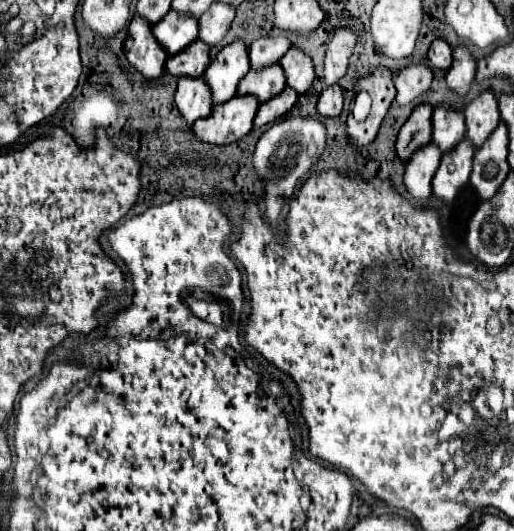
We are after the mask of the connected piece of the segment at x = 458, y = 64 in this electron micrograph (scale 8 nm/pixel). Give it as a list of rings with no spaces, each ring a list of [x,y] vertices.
[[[455,49],[453,51],[453,65],[445,75],[447,87],[455,91],[459,97],[465,97],[469,93],[471,81],[475,77],[475,61],[469,55],[467,49]]]

